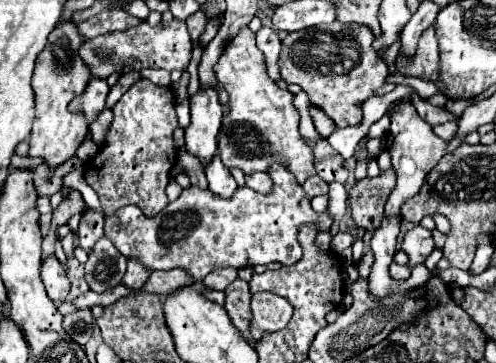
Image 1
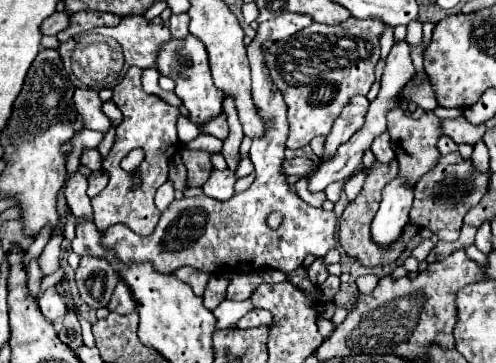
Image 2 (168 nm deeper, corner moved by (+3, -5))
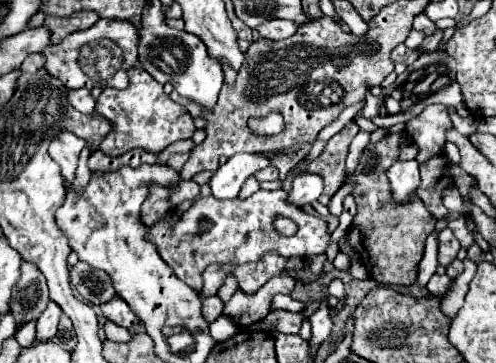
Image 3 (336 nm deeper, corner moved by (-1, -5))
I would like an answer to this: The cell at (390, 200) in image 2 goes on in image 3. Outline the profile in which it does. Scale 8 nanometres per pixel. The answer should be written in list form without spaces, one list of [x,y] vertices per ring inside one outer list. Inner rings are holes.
[[[408,160],[408,162],[394,162],[388,168],[388,180],[392,184],[392,194],[396,202],[406,202],[410,198],[412,192],[416,192],[418,184],[420,184],[420,170],[418,170],[418,162],[416,160]]]

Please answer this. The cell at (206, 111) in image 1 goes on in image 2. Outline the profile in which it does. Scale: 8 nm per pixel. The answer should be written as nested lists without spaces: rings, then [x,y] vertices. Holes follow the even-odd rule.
[[[186,36],[184,40],[170,40],[160,48],[158,54],[158,70],[166,72],[176,82],[176,94],[190,112],[190,120],[196,126],[204,126],[204,122],[210,122],[212,118],[222,114],[222,100],[224,94],[214,86],[210,70],[208,70],[208,54],[204,50],[204,44],[196,36]]]

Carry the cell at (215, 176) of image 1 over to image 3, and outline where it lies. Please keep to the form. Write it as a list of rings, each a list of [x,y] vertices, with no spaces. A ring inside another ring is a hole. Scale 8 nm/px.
[[[234,154],[234,156],[230,156],[228,162],[222,164],[210,180],[212,196],[218,200],[236,198],[244,180],[248,176],[252,176],[256,170],[262,170],[266,166],[270,166],[268,154]]]

